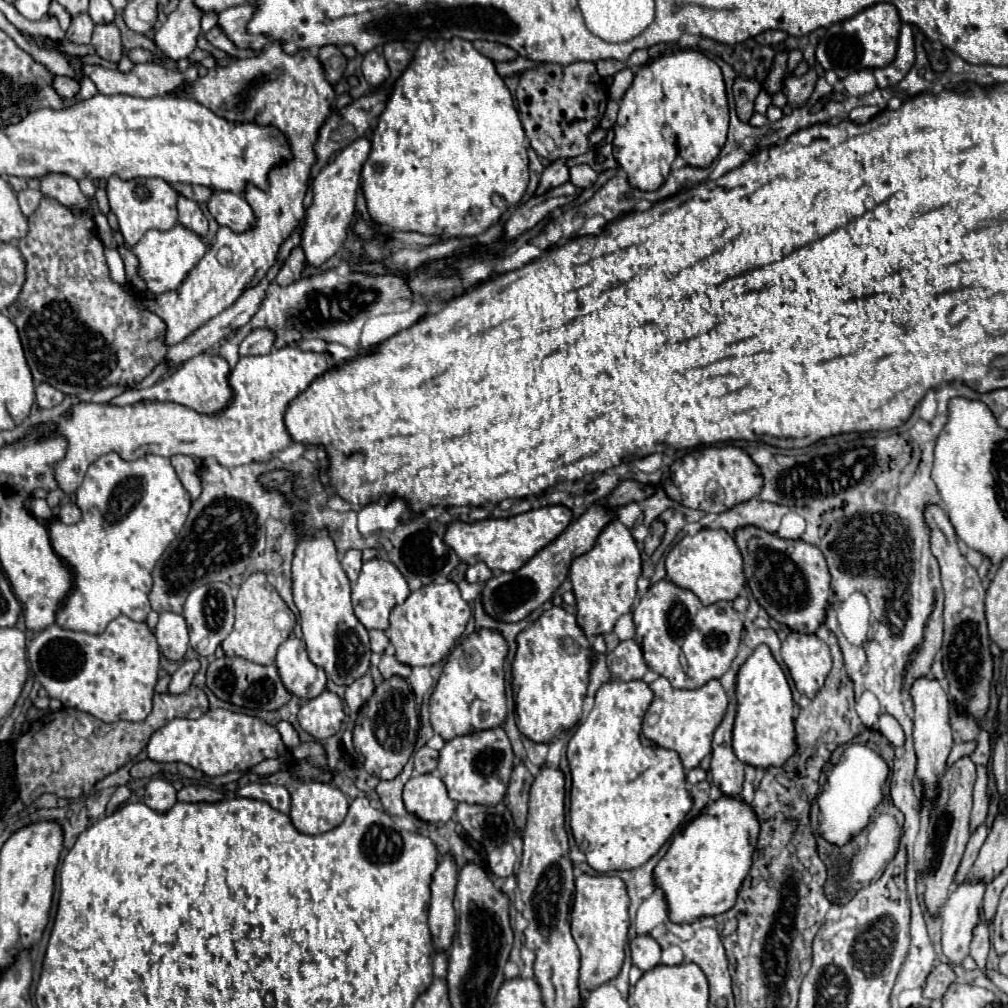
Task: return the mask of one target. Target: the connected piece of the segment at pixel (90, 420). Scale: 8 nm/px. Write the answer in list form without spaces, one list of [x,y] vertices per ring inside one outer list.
[[[293,345],[271,349],[269,355],[241,357],[229,373],[233,397],[229,405],[215,415],[203,415],[179,403],[149,399],[123,407],[111,403],[75,403],[69,407],[69,415],[61,415],[49,433],[49,437],[63,437],[67,441],[65,457],[53,465],[55,481],[65,495],[75,493],[87,467],[97,457],[113,451],[123,461],[135,461],[149,453],[161,457],[173,457],[177,453],[195,459],[213,457],[223,467],[267,461],[291,445],[291,437],[283,423],[289,401],[303,393],[315,377],[335,365],[337,363],[329,353],[305,353]]]

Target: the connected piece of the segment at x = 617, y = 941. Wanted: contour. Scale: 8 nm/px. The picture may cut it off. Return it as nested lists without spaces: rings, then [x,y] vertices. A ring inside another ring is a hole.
[[[579,875],[571,909],[571,931],[581,951],[581,985],[593,991],[613,981],[625,959],[625,943],[629,929],[629,899],[623,881],[613,875]]]

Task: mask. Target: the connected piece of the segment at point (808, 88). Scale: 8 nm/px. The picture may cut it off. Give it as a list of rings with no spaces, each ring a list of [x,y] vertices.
[[[809,69],[803,77],[787,77],[785,79],[785,87],[783,87],[783,93],[787,95],[787,101],[789,105],[795,109],[795,107],[803,107],[807,103],[807,99],[811,97],[813,89],[815,89],[815,83],[817,83],[817,71],[815,69]]]

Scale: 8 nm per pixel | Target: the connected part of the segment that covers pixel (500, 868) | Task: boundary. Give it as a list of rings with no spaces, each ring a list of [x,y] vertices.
[[[503,843],[501,847],[495,847],[489,853],[489,871],[493,873],[493,877],[509,877],[513,873],[517,855],[511,847],[511,843]]]

